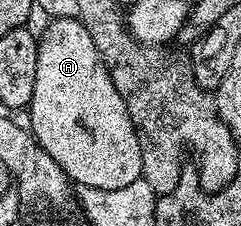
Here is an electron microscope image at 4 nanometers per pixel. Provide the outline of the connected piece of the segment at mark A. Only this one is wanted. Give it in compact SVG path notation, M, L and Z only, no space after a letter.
M52 18L38 36L37 49L37 82L33 85L33 97L29 114L31 123L29 130L35 140L61 165L61 169L72 184L93 189L125 189L125 185L133 185L133 181L142 179L141 148L138 145L137 133L134 132L133 121L125 101L113 85L113 78L103 64L101 56L89 32L79 18Z

